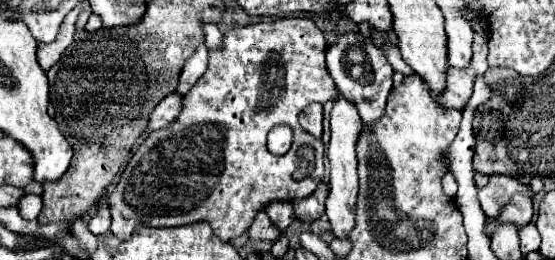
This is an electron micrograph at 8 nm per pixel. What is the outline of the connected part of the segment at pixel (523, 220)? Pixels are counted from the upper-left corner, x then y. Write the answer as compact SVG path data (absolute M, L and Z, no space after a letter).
M515 195L507 205L505 209L501 211L499 217L487 220L485 223L485 234L491 235L499 225L503 223L513 223L517 225L519 229L523 229L525 225L531 223L533 216L533 201L531 197L525 197L525 195Z

